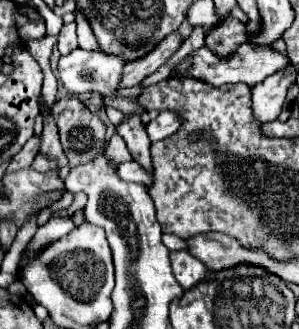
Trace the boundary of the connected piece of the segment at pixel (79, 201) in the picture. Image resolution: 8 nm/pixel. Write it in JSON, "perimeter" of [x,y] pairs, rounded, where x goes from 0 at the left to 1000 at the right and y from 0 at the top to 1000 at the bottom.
{"perimeter":[[[281,584],[254,587],[247,590],[247,608],[241,620],[227,632],[191,638],[174,650],[174,657],[244,660],[258,641],[281,635],[288,617],[291,617],[288,590]]]}

